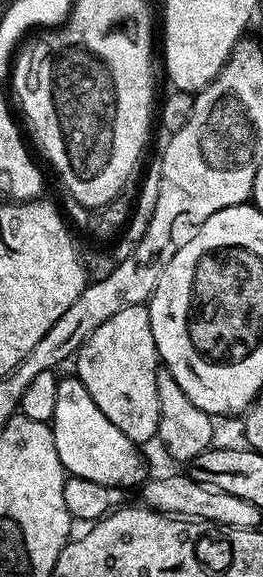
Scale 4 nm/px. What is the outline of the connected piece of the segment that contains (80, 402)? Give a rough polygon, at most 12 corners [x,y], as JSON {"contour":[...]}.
{"contour":[[59,378],[50,420],[72,477],[146,481],[140,447],[80,379]]}

